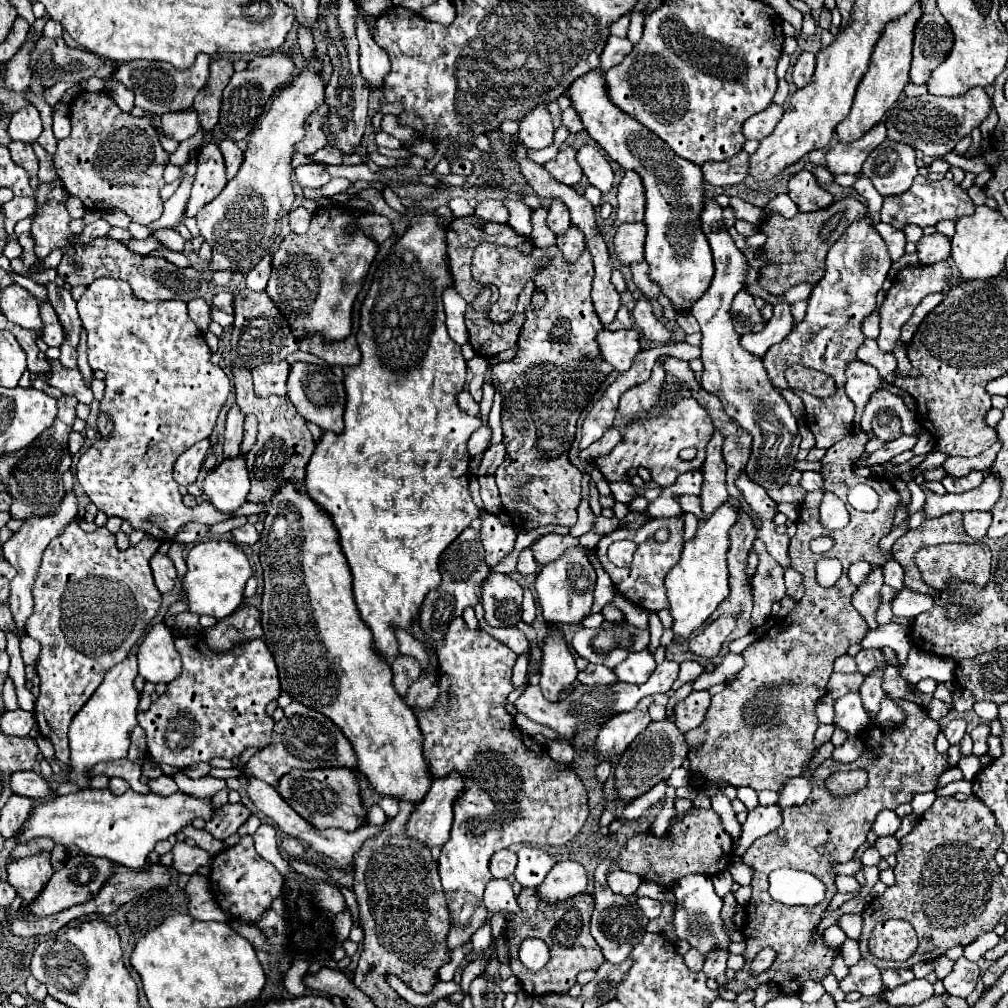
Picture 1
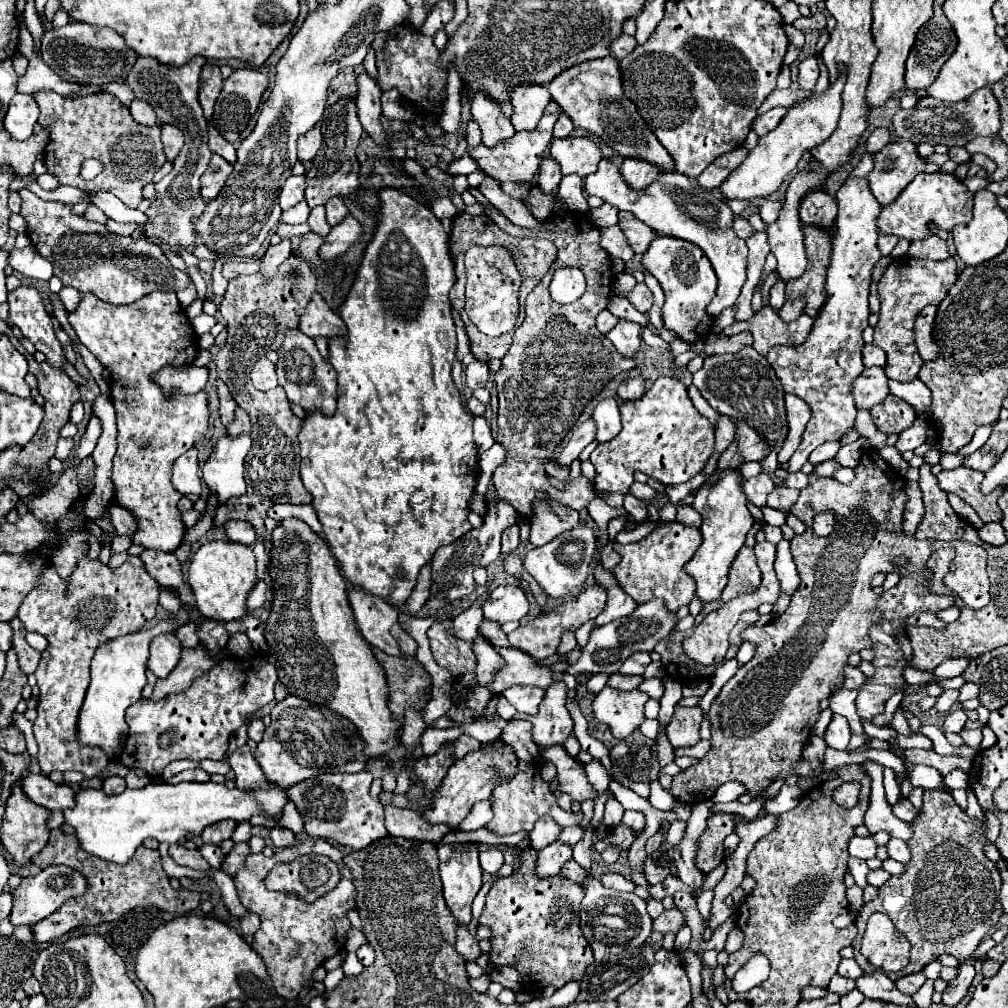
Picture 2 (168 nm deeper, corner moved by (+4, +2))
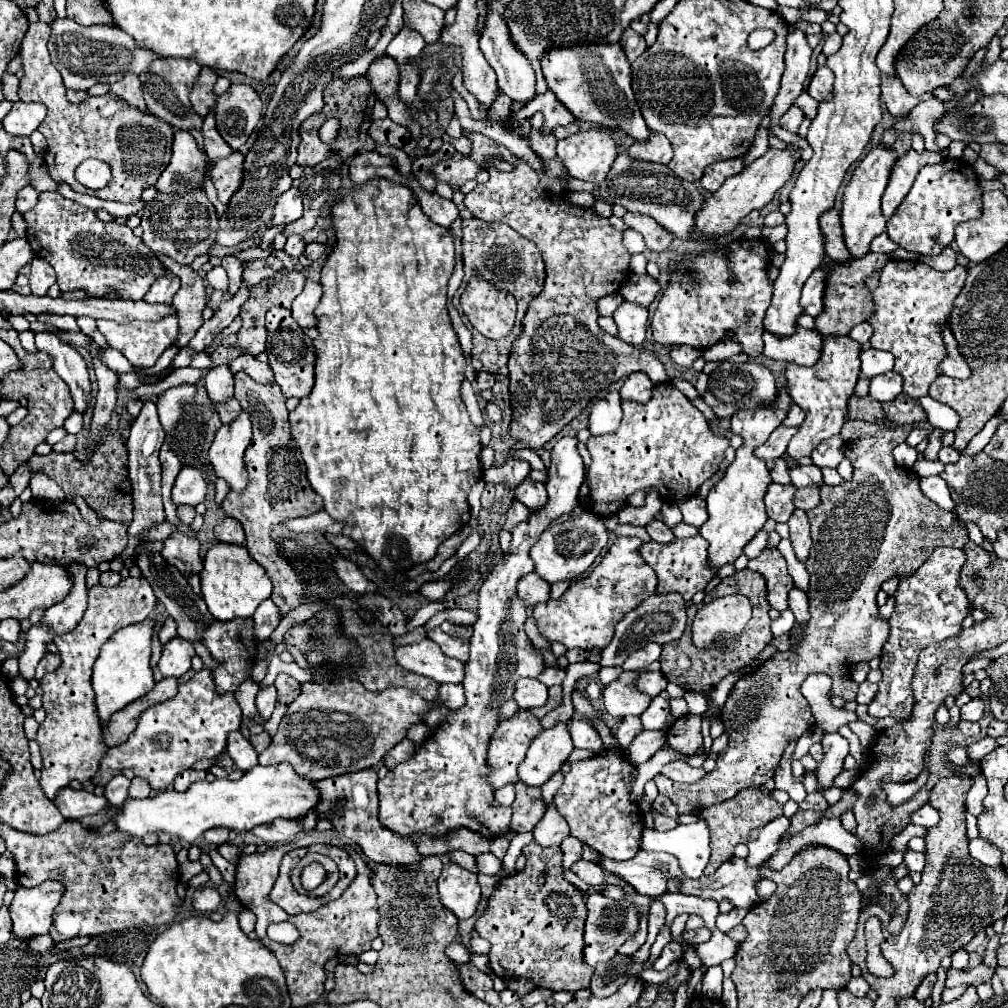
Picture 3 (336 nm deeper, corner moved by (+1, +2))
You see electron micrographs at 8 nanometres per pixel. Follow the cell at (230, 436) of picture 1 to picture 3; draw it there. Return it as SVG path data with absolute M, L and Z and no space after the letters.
M214 366L206 374L206 390L214 404L222 404L222 400L230 400L234 392L232 372L226 366Z

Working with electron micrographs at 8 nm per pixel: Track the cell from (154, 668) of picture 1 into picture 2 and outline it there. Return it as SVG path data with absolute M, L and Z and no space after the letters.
M173 632L159 634L151 640L151 656L149 656L149 670L157 678L167 678L169 672L177 666L181 658L181 642Z

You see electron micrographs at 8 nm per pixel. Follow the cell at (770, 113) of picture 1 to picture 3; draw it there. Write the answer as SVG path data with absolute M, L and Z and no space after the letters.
M790 106L784 114L782 114L782 128L786 128L788 132L798 132L800 122L804 118L804 112L798 106Z

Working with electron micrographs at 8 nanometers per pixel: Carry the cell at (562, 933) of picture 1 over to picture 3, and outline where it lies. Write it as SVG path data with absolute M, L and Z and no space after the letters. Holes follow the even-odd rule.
M530 842L522 848L526 856L526 868L512 876L500 880L500 886L488 898L488 910L476 920L476 932L486 938L492 948L488 952L490 968L496 976L504 980L526 978L536 982L536 986L550 990L570 990L576 992L580 988L590 986L590 976L594 968L582 960L582 944L584 944L584 920L586 920L586 894L564 880L562 876L562 850L558 846L544 848L536 842ZM544 876L544 884L538 878Z

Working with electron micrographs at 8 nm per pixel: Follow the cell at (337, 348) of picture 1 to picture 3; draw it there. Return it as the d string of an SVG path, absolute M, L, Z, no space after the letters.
M308 280L302 294L296 296L292 302L292 316L302 328L316 328L318 320L314 316L314 308L318 306L318 300L322 296L322 286L318 282Z

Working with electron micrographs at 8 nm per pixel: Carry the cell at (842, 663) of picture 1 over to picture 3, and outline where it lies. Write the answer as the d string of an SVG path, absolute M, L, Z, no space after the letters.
M862 682L860 684L860 690L858 690L858 696L856 696L856 702L858 704L870 704L872 698L876 696L876 690L878 690L878 684L872 684L872 682Z

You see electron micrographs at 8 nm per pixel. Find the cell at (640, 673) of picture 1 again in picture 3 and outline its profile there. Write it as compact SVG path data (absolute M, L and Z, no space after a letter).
M650 642L646 648L632 652L626 658L626 662L622 664L622 668L624 670L636 670L636 672L638 670L646 670L654 660L660 658L660 652L662 652L662 648L658 644L654 644L654 642Z

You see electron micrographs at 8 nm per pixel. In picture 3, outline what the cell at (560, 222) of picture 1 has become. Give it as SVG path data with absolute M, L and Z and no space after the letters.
M532 128L532 132L530 132L530 146L532 146L534 152L538 152L538 156L542 156L544 162L550 162L550 160L556 158L556 152L554 152L556 138L554 138L554 134L540 136L536 132L536 128Z

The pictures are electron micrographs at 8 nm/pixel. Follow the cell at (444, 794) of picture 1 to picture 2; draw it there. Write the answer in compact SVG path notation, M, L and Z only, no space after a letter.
M493 740L493 742L483 744L479 750L467 752L461 760L457 760L449 768L439 792L435 792L435 808L431 812L425 812L423 816L431 824L445 822L445 824L451 824L453 828L457 828L461 824L461 820L467 816L467 812L471 810L471 804L491 798L491 792L495 786L499 786L501 782L511 780L515 776L517 762L519 760L517 760L513 748L507 746L503 740Z

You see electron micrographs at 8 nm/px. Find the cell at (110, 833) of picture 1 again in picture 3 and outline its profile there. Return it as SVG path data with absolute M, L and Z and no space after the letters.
M290 764L274 766L254 766L240 780L202 780L194 782L186 792L174 788L162 790L154 798L126 798L124 804L112 814L112 824L132 838L142 838L148 832L170 834L174 838L194 842L206 830L216 826L226 826L236 832L252 830L258 824L272 822L276 818L298 818L314 808L318 802L318 790L314 782L304 780L294 772Z

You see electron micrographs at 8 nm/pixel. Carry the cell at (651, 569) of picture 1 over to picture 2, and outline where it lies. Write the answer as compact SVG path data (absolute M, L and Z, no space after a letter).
M663 522L659 528L655 528L649 536L641 538L639 542L633 542L627 546L621 546L621 544L615 546L615 550L623 556L623 560L615 568L615 578L619 586L637 604L643 604L659 596L665 600L669 608L679 610L681 606L687 606L695 596L695 580L683 568L695 556L699 544L701 544L699 528L683 526L679 522L673 522L673 524Z

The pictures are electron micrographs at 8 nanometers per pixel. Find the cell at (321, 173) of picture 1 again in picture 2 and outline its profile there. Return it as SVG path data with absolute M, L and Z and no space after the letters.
M289 176L283 190L281 190L281 208L289 210L297 206L303 200L303 188L305 188L305 178L303 176Z

